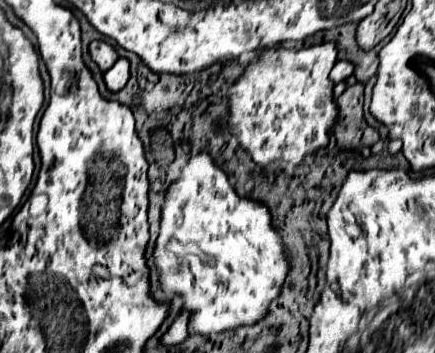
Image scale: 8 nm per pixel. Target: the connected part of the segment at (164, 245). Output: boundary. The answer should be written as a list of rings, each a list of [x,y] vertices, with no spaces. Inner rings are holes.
[[[207,152],[193,156],[181,170],[181,178],[171,184],[161,214],[161,232],[157,238],[155,256],[161,268],[159,280],[163,290],[181,294],[183,310],[191,312],[191,334],[223,332],[259,322],[265,316],[269,304],[281,292],[289,270],[283,240],[271,226],[271,214],[267,206],[249,198],[239,198],[229,186],[227,174],[211,160]],[[171,242],[177,242],[179,248],[169,250]]]

